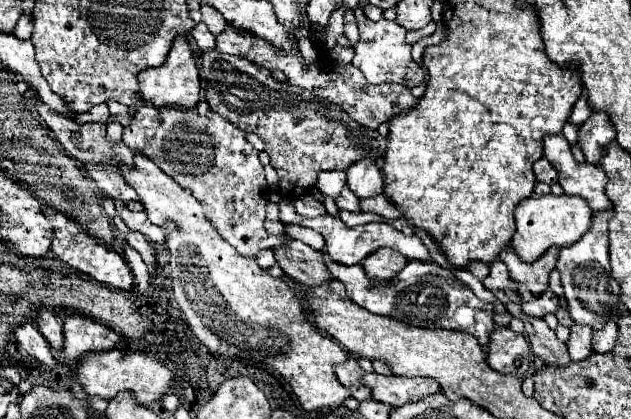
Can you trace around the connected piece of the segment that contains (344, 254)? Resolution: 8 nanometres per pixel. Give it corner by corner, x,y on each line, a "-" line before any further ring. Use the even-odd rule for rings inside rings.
282,200
280,204
280,210
282,210
282,224
300,224
304,228
312,228
316,232
320,232
326,240
326,252
330,254
330,258
334,262
340,262
340,264
346,264
346,266
352,266
352,264
360,264
366,256
370,256
374,250
382,248
382,246
388,246
388,248
394,248
396,252
400,252
402,256
406,256
408,260
422,260
422,262
430,262
430,252
428,248
422,244
422,240
418,236
406,236
404,232
392,228
390,224
386,222
376,222
376,224
364,224
364,226
356,226
356,228
350,228
346,226
340,218
334,218
330,214
326,216
316,216
316,218
306,218
306,216
300,216
296,210
294,210
294,204
288,202
288,200

